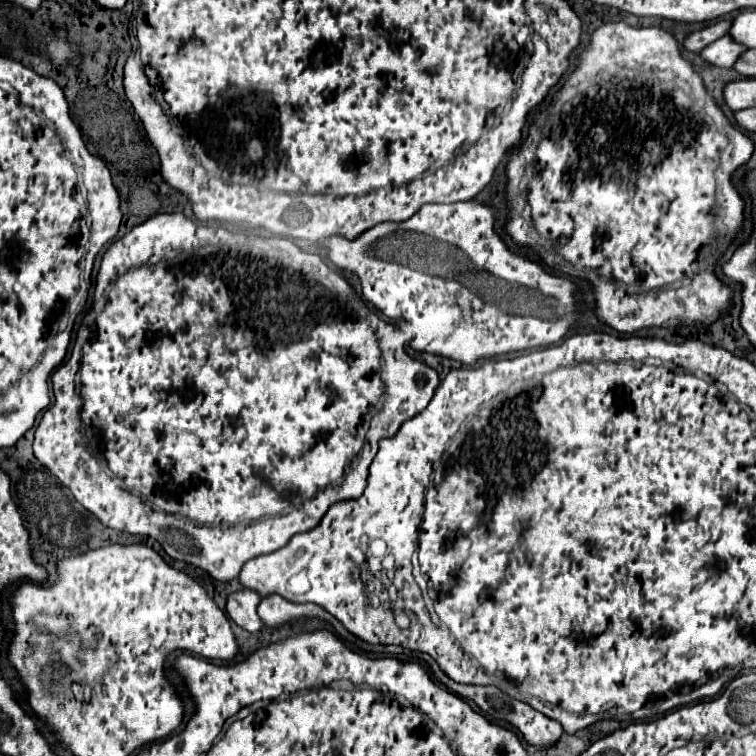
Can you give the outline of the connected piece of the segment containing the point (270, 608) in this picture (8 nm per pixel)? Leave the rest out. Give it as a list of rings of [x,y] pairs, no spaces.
[[[276,593],[262,597],[262,601],[258,605],[258,615],[270,627],[278,627],[278,625],[282,625],[290,619],[302,617],[302,615],[332,621],[332,615],[328,611],[322,611],[320,605],[316,605],[316,603],[288,603],[288,599],[284,599]]]

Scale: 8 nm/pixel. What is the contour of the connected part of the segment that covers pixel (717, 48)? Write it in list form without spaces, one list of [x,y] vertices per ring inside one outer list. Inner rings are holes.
[[[726,35],[726,37],[718,39],[716,43],[704,47],[704,51],[700,51],[698,55],[700,55],[706,63],[710,63],[710,65],[726,67],[726,69],[728,69],[728,67],[732,67],[732,63],[738,59],[738,55],[744,53],[744,51],[746,51],[744,45],[736,43],[732,37]]]

